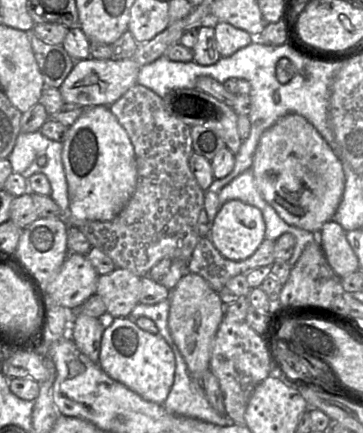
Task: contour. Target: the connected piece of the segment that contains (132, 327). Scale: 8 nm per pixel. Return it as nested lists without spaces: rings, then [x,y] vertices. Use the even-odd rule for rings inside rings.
[[[115,318],[104,329],[99,361],[100,368],[113,380],[125,385],[143,399],[163,405],[174,383],[174,353],[160,334],[140,329],[130,318]]]

